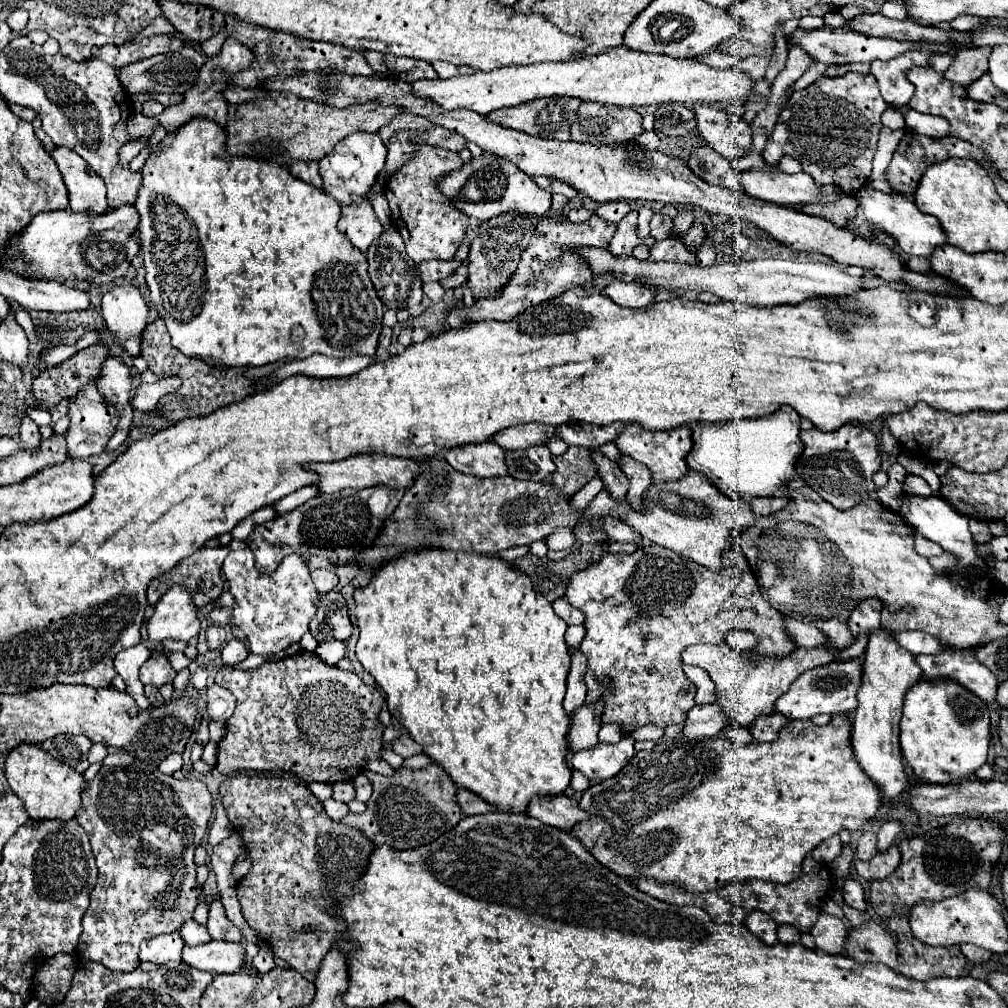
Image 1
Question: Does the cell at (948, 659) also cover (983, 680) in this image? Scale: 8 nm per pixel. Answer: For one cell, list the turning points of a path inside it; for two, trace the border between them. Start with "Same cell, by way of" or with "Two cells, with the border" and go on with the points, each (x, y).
Same cell, by way of (966, 669)

